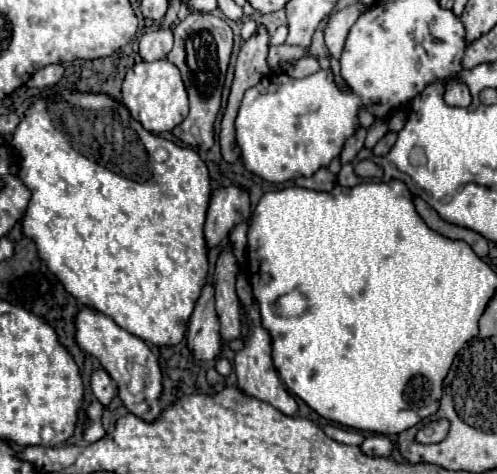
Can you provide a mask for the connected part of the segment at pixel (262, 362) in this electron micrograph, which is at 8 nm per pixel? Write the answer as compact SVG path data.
M238 280L236 284L236 290L238 290L238 296L240 296L240 302L246 306L246 312L248 312L248 324L250 324L250 336L248 336L248 342L244 344L244 348L240 352L236 352L236 358L234 358L234 370L236 370L236 376L238 376L238 388L242 392L246 392L248 396L254 396L262 402L268 402L272 404L276 410L280 410L282 414L286 416L292 416L296 414L298 410L298 404L296 400L290 396L290 392L286 390L284 382L280 380L274 364L272 364L272 348L270 348L270 334L266 328L260 326L260 312L258 312L258 306L252 298L252 290L250 290L250 284L246 280Z

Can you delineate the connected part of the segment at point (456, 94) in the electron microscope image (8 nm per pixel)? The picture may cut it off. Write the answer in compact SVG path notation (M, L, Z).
M450 80L446 84L446 94L444 94L444 100L448 106L470 106L472 98L470 98L470 92L464 84L456 82L456 80Z

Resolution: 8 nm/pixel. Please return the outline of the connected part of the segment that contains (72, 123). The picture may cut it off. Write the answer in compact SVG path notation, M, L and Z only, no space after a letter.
M68 88L60 90L56 96L38 98L28 106L28 110L20 118L20 124L16 126L16 130L12 134L10 148L12 148L14 158L18 158L18 162L20 162L18 178L32 192L28 208L20 220L22 234L36 242L38 256L46 262L48 270L58 276L62 286L76 300L110 316L120 328L142 338L144 342L154 344L154 346L178 344L184 338L188 318L194 310L194 304L196 304L200 290L206 284L206 276L208 276L208 248L206 248L202 230L204 230L204 220L206 220L206 208L210 202L210 174L208 174L204 160L198 156L198 152L192 150L190 146L180 146L172 140L160 138L160 136L144 130L142 124L132 118L130 110L122 102L116 102L108 94L74 92Z

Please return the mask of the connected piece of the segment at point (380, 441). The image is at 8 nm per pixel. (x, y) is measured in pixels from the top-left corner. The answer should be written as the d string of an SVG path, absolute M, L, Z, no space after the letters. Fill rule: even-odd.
M368 436L360 444L360 450L368 456L390 456L392 442L386 436Z

